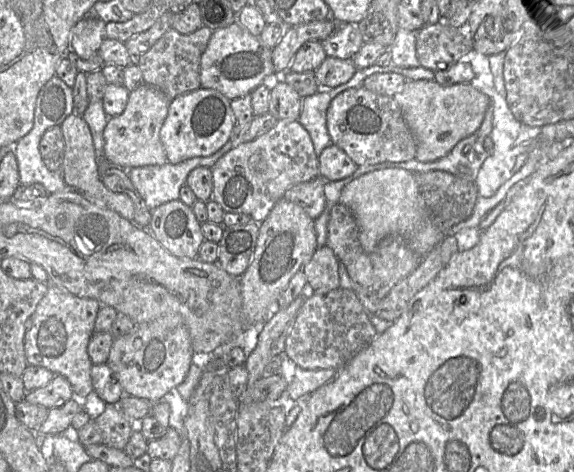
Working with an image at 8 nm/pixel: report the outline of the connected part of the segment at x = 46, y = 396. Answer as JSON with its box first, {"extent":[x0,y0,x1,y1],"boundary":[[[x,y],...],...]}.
{"extent":[24,375,74,409],"boundary":[[[56,375],[45,387],[26,392],[24,400],[48,409],[62,406],[74,397],[69,381]]]}

